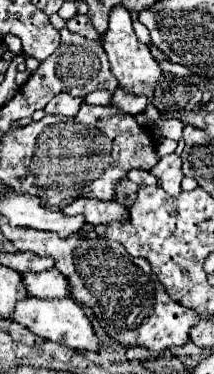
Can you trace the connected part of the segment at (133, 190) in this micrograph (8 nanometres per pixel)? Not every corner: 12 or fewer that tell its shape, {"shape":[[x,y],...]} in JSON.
{"shape":[[122,178],[116,184],[116,202],[130,206],[138,184]]}

